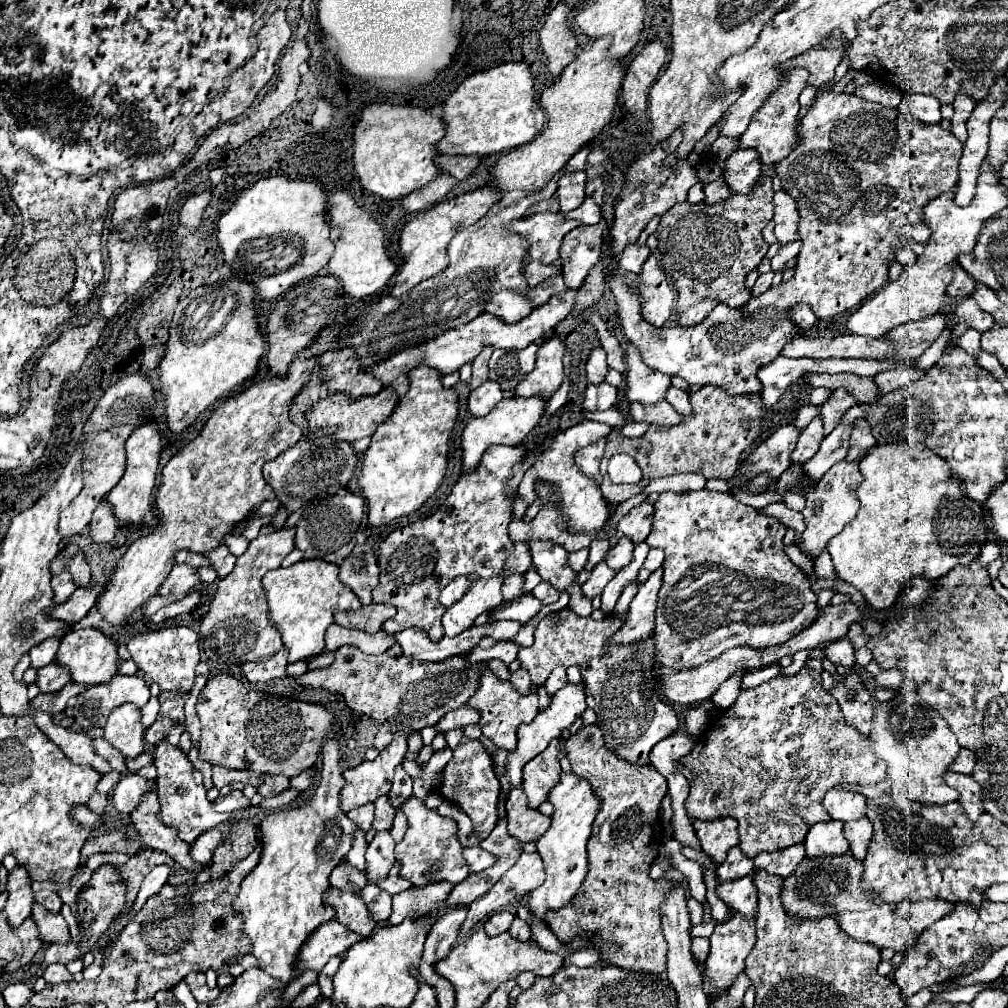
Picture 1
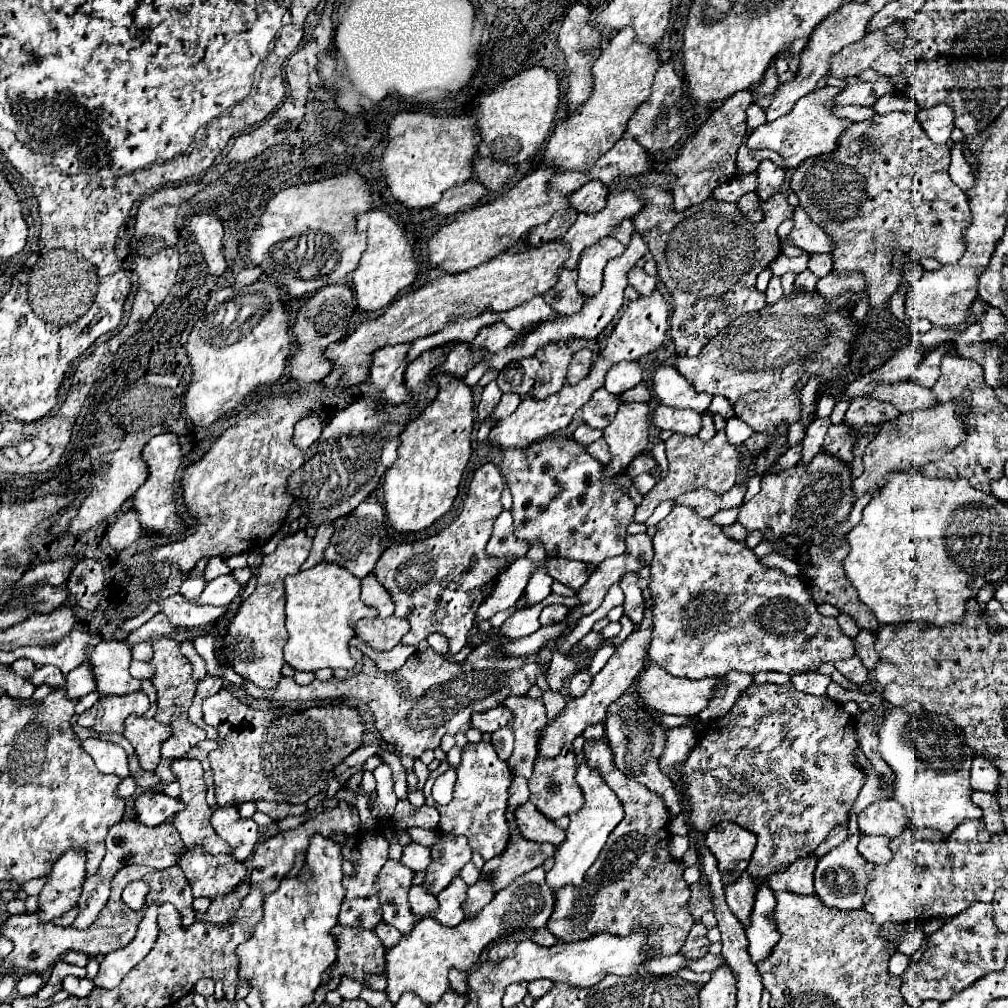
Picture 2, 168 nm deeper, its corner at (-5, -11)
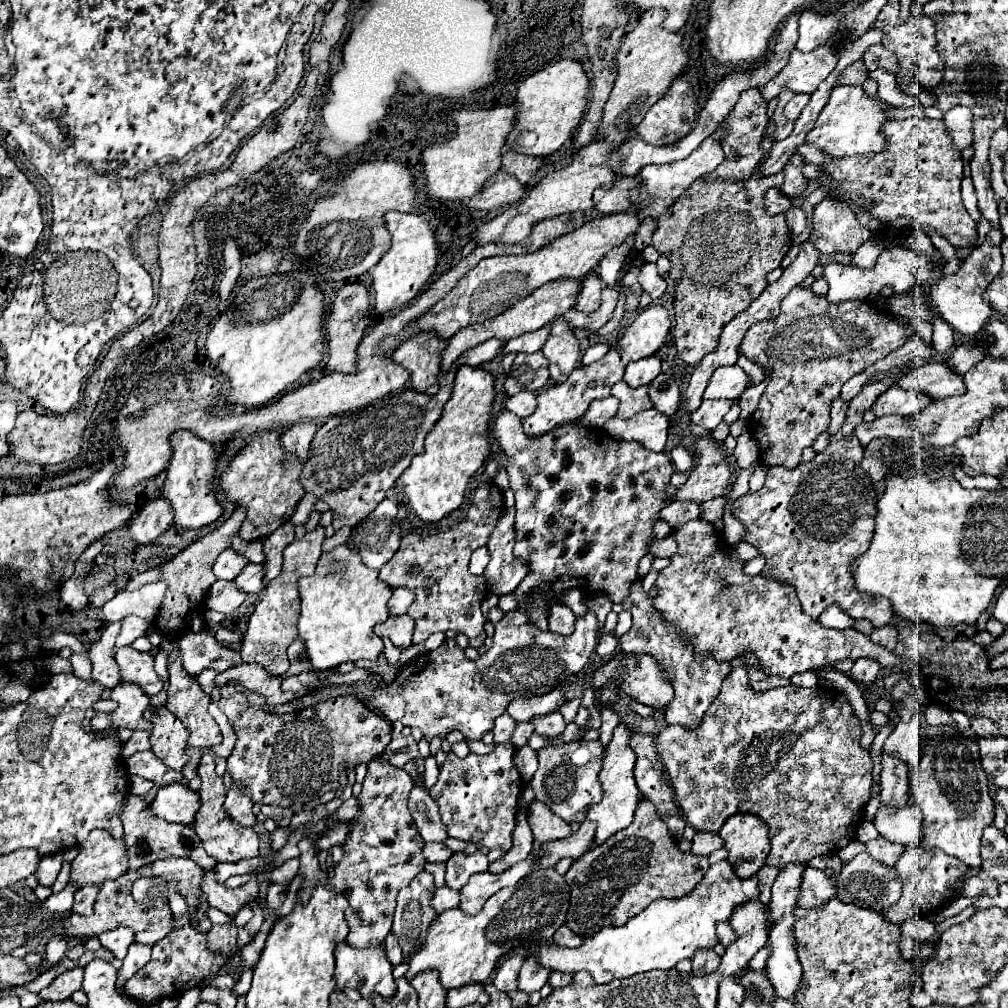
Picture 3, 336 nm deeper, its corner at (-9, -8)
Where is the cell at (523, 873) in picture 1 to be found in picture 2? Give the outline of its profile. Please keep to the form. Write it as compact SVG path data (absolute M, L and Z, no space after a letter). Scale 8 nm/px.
M539 866L515 880L511 886L503 888L493 896L493 900L481 910L481 914L473 920L465 920L459 926L443 926L433 918L421 918L415 922L413 930L407 936L401 936L395 948L387 948L385 952L385 976L387 988L385 994L391 1004L397 1004L401 994L413 992L425 1004L435 1004L449 990L447 972L449 968L457 968L461 972L469 972L477 960L481 950L499 940L499 936L519 930L519 928L541 928L547 924L553 912L555 896L545 882L545 868Z

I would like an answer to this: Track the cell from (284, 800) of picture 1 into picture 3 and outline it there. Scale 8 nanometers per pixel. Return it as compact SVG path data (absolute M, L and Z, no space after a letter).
M205 753L201 757L197 775L203 779L203 785L199 789L201 795L201 809L195 815L195 833L199 835L205 851L215 859L215 861L227 861L227 863L237 863L241 859L251 859L259 855L259 833L253 829L243 829L241 825L235 825L231 817L227 817L223 809L225 801L225 785L223 779L215 773L215 761L211 753Z

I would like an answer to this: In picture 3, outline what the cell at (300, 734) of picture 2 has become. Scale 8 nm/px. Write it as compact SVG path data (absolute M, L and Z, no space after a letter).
M227 683L221 687L219 707L229 717L237 733L237 745L227 759L229 761L227 771L231 771L233 781L243 781L253 801L261 805L289 807L293 803L315 801L327 791L335 791L339 787L341 763L347 763L349 767L359 765L359 763L369 763L373 757L381 755L391 741L391 723L379 717L377 713L373 713L355 695L327 699L323 703L317 703L299 711L291 711L291 713L269 713L269 711L253 707L237 685Z

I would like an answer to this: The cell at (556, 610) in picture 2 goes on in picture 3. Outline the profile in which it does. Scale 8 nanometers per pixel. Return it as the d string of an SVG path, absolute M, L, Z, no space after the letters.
M553 605L551 607L551 619L549 619L549 631L557 635L571 635L575 631L575 615L565 605Z

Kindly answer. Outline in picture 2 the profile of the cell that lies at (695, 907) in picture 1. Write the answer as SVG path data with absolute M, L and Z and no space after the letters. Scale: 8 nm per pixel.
M695 922L693 924L693 928L691 928L691 932L689 932L689 936L687 936L687 942L683 944L683 948L681 948L681 954L685 956L685 958L703 958L705 954L707 954L707 950L709 950L709 940L707 940L707 928L703 926L703 922Z

